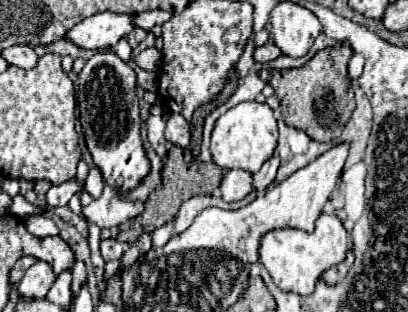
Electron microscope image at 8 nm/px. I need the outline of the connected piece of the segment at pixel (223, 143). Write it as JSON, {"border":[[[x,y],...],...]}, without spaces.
{"border":[[[239,103],[223,113],[211,133],[211,155],[221,169],[243,169],[257,173],[277,147],[277,119],[267,103]]]}

